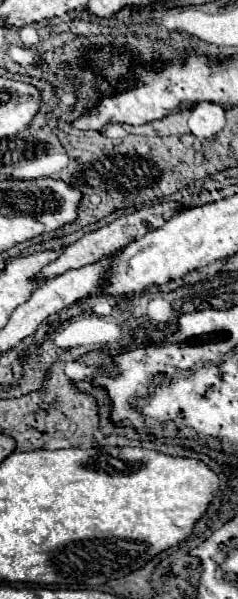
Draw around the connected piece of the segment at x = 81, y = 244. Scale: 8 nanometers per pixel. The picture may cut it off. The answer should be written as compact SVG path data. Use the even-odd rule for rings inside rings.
M159 203L159 205L153 205L153 207L143 207L143 209L137 209L133 213L127 213L127 215L121 215L119 219L115 219L113 223L97 229L97 231L91 231L87 235L83 235L79 241L75 241L73 245L67 245L61 255L51 261L49 265L45 265L37 275L35 275L35 281L45 281L45 279L53 279L57 275L63 275L71 269L81 269L85 265L91 265L111 253L117 253L121 251L129 241L135 241L135 239L141 239L147 231L151 229L157 229L163 225L163 221L167 221L169 217L173 217L175 213L175 207L179 207L177 203Z

